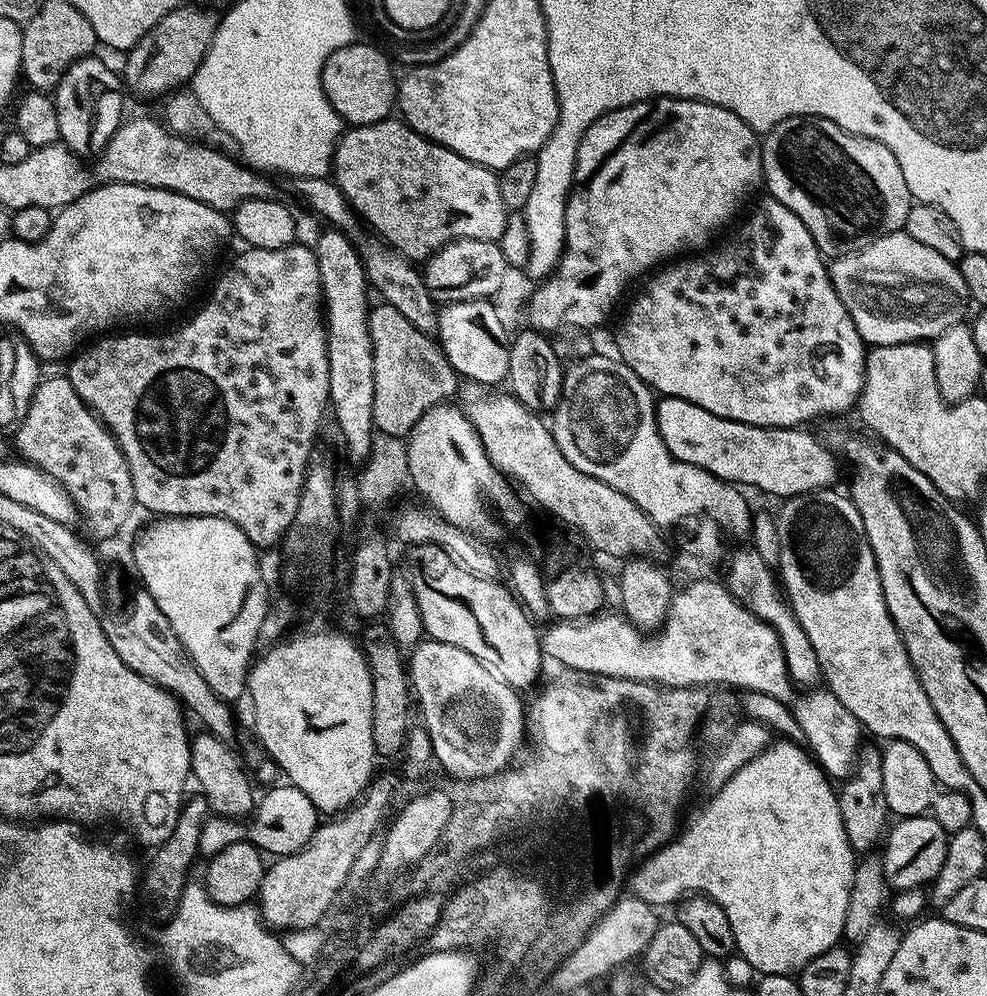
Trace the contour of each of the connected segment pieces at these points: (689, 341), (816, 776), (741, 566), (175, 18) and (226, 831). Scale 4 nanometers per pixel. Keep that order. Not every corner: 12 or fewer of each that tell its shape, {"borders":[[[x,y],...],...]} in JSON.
{"borders":[[[765,198],[661,267],[619,359],[767,428],[857,407],[866,345]],[[801,745],[746,762],[631,873],[709,896],[760,974],[841,943],[854,853]],[[755,550],[733,554],[727,590],[775,630],[793,685],[815,689],[818,654]],[[181,6],[134,47],[127,91],[163,97],[187,85],[217,13]],[[269,787],[252,815],[213,815],[199,855],[249,843],[279,858],[312,840],[320,816],[306,794]]]}

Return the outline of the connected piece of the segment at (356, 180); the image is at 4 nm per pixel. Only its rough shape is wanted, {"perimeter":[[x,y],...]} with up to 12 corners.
{"perimeter":[[385,118],[349,127],[331,175],[413,262],[499,241],[493,169]]}

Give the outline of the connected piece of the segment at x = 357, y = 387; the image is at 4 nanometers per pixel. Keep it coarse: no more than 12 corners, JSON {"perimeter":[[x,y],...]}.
{"perimeter":[[349,233],[314,243],[330,416],[349,458],[376,430],[370,285]]}

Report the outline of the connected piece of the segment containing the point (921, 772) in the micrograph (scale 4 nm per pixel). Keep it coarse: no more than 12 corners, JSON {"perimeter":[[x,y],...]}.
{"perimeter":[[908,742],[881,751],[896,818],[932,815],[949,834],[971,825],[969,802],[938,787]]}

